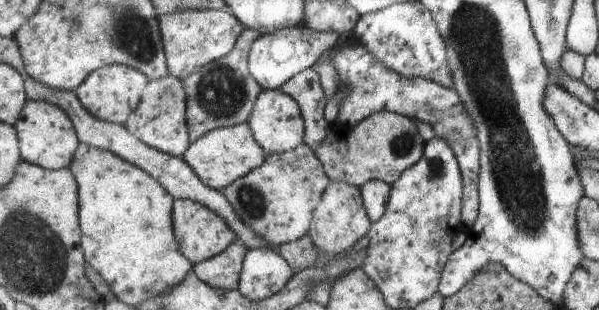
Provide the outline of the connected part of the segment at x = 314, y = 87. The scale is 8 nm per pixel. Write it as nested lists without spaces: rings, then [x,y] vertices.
[[[314,68],[301,71],[280,90],[298,102],[306,124],[305,144],[316,150],[327,140],[332,129],[332,122],[324,117],[327,97],[321,75]]]

